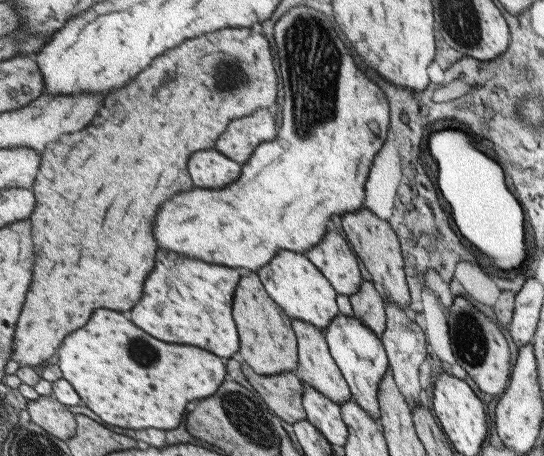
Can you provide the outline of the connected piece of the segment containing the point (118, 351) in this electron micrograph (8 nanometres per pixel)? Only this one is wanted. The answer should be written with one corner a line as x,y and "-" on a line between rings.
108,308
96,312
92,320
76,330
60,348
58,365
64,372
64,378
69,380
86,406
102,416
104,422
142,430
142,428
160,428
160,430
174,430
182,424
186,416
186,406
192,400
202,400
218,392
222,382
226,380
226,364
220,356
186,344
166,344
156,340
142,328
138,328
132,320
122,316
120,312
112,312

